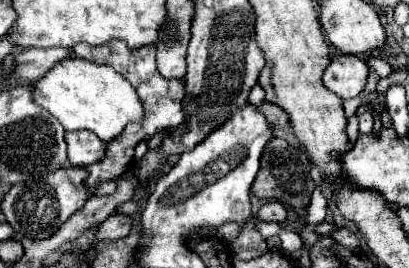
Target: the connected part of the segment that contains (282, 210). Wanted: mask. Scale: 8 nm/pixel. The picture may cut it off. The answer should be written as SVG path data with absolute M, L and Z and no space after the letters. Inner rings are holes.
M268 201L266 205L260 207L260 211L256 213L256 217L280 223L280 221L284 221L288 217L288 207L284 203L280 203L280 201Z

